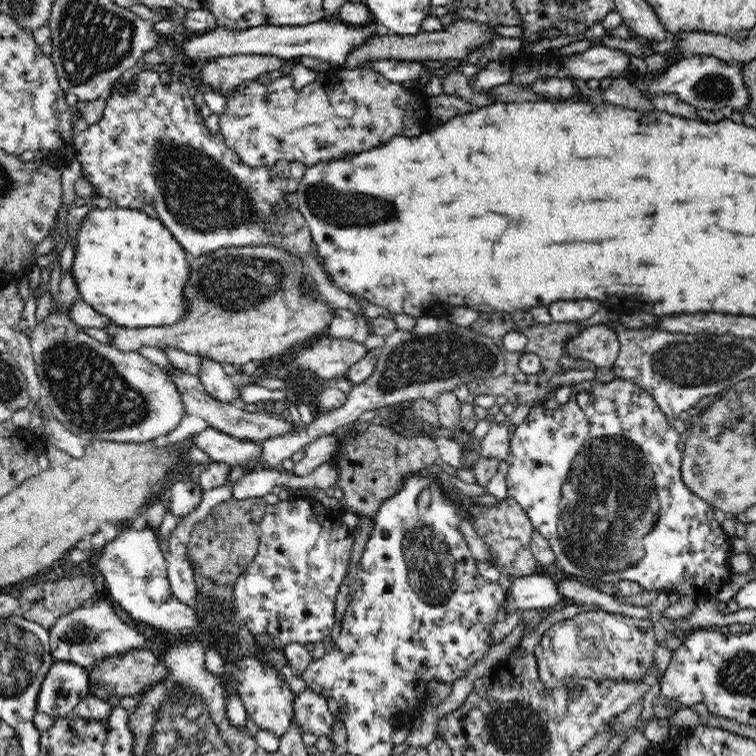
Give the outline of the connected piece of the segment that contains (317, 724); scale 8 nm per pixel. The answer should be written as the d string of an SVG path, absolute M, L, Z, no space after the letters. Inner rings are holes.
M304 689L293 700L293 722L301 728L303 734L328 736L332 734L332 724L336 717L330 713L326 698L312 689Z

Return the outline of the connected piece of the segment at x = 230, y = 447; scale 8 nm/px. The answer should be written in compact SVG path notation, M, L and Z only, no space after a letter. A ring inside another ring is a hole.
M208 427L191 436L189 442L206 452L214 461L243 466L252 471L270 469L260 466L262 445L258 441L236 439L214 427Z

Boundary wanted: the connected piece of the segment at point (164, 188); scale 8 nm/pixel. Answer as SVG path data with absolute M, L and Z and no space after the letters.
M132 70L120 78L104 97L107 104L102 119L87 125L86 130L74 137L75 159L81 164L82 177L90 182L98 196L106 197L113 206L125 209L141 210L144 205L154 205L160 222L172 232L191 258L230 247L283 247L286 236L277 236L261 224L273 215L273 206L282 198L286 182L275 176L272 166L252 168L242 162L228 148L221 132L211 132L186 84L171 82L163 86L159 73Z

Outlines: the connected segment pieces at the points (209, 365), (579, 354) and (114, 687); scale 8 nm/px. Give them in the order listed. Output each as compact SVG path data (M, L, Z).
M201 357L199 377L210 396L220 402L240 402L239 392L232 386L230 372L222 363Z
M600 324L584 329L566 342L566 351L578 359L586 359L598 368L610 368L618 358L618 340L614 329Z
M147 649L130 650L124 655L105 659L88 670L91 682L100 684L106 689L108 695L113 695L116 698L138 697L140 693L144 693L146 688L150 688L170 676L169 669L156 657L156 654Z

